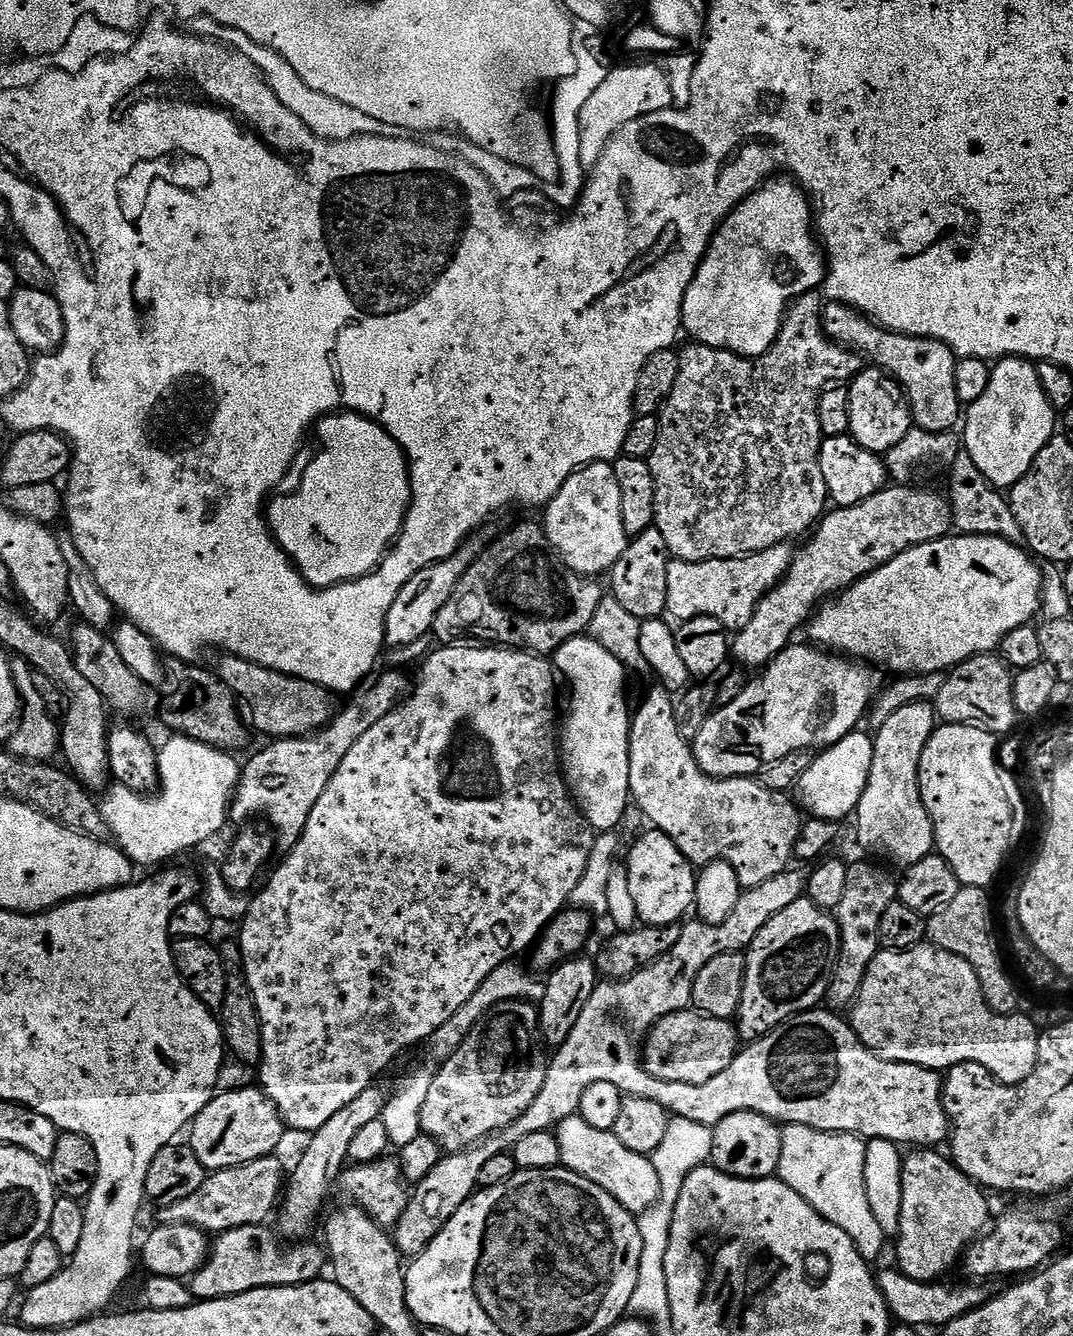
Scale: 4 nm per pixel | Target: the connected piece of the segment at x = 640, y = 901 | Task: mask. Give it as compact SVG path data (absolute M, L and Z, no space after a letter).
M648 830L632 844L626 857L629 886L636 914L641 925L666 926L680 924L684 915L691 913L696 898L696 878L694 865L674 846L665 832Z

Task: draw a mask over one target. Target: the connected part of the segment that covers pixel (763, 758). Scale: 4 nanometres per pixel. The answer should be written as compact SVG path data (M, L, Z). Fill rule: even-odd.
M796 642L783 648L757 675L761 675L757 680L750 681L737 696L733 695L727 704L712 712L694 741L696 761L706 775L752 778L770 762L778 762L778 758L786 758L791 752L828 749L861 727L878 691L872 673L875 671L867 663L808 644Z

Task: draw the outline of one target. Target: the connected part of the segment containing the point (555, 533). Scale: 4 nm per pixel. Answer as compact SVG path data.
M601 462L588 464L579 468L574 475L558 490L558 494L543 509L544 520L542 527L548 540L552 543L552 552L570 570L574 570L580 576L589 578L599 577L599 572L611 573L612 567L622 558L622 554L628 548L630 537L622 526L622 490L618 490L618 478L614 474L612 464Z

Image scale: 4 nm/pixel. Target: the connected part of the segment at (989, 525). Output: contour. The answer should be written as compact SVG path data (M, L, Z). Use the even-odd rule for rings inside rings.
M960 450L953 460L950 470L950 494L948 501L952 506L953 527L957 533L968 536L1001 537L1012 543L1021 543L1023 536L1018 520L1014 516L1011 501L989 482L974 463L968 451Z

